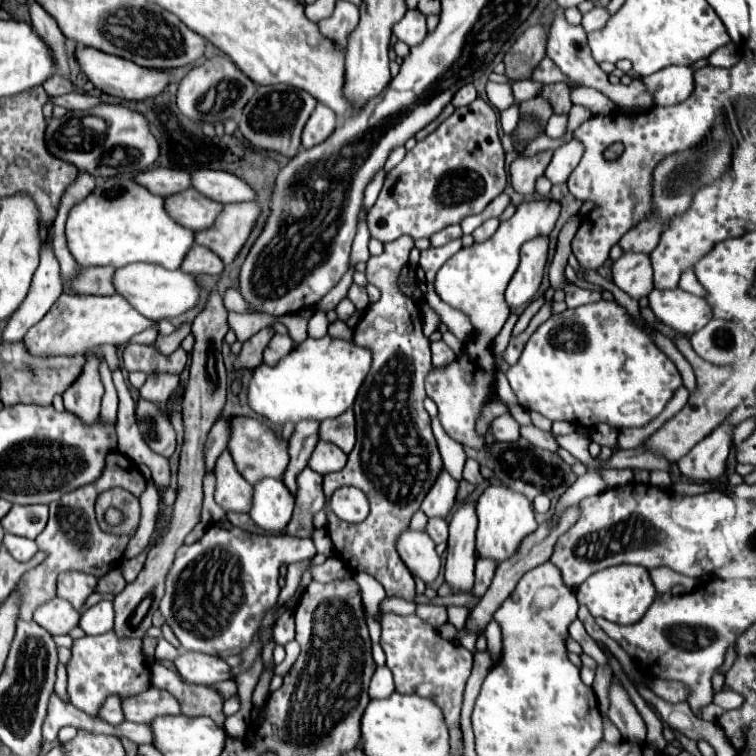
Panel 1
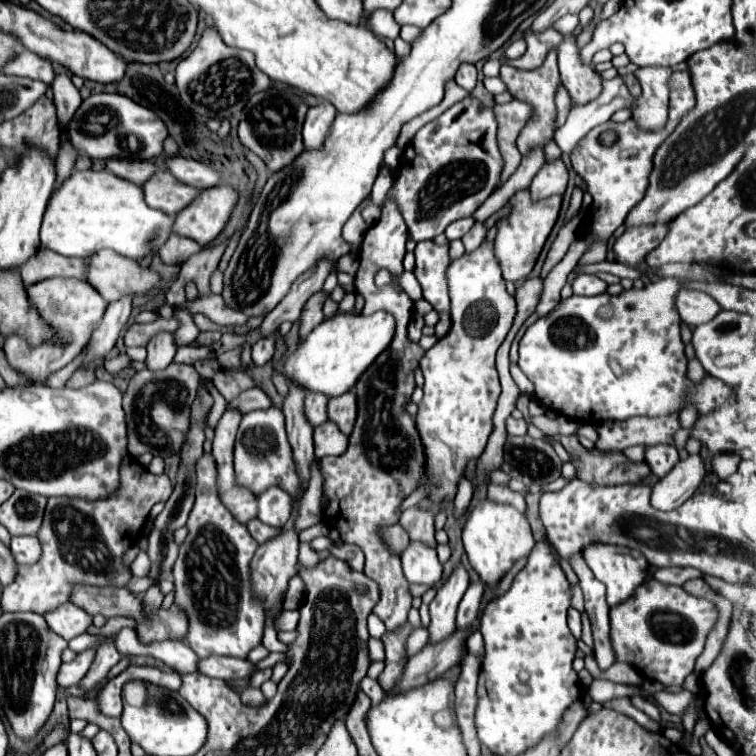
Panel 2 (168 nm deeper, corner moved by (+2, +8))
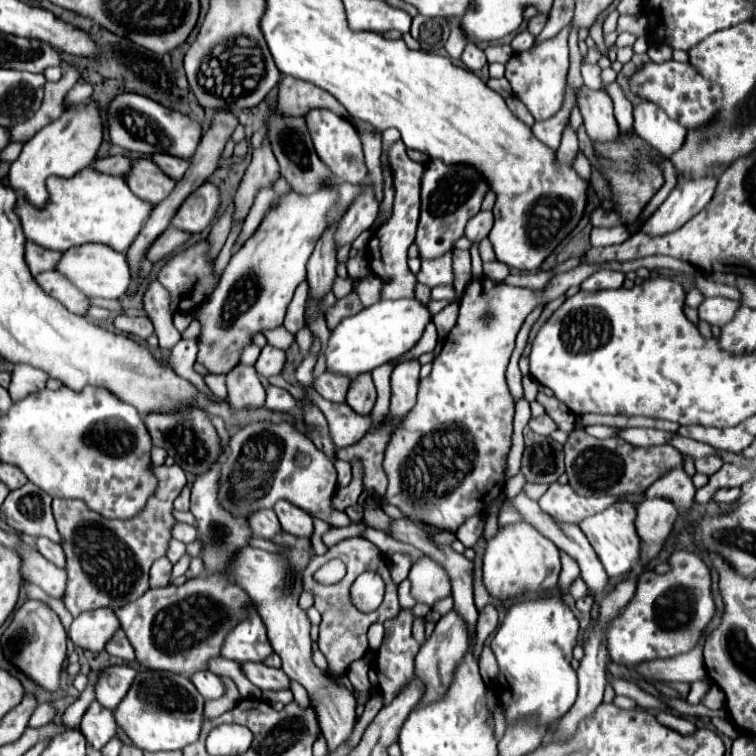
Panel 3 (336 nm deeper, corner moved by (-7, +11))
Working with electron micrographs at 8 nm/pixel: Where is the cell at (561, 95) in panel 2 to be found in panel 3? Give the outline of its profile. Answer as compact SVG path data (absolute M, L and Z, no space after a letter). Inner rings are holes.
M568 90L568 92L566 92L564 108L562 108L556 116L552 116L552 118L548 118L548 120L534 122L534 126L532 126L534 136L536 136L540 142L544 142L546 146L550 146L552 150L556 150L556 148L560 146L562 128L566 126L566 120L570 118L570 110L572 110L572 106L574 106L574 96L572 96L572 92Z

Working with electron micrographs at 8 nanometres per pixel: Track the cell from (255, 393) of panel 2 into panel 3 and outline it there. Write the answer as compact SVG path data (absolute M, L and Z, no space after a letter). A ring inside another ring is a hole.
M270 386L266 390L268 398L266 398L266 408L272 412L290 412L296 408L296 398L292 398L292 394L284 388L278 386Z

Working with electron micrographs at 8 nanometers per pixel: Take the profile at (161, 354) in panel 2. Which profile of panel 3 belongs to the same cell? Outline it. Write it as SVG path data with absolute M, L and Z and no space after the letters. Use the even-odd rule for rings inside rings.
M152 280L148 290L144 292L144 310L148 312L160 338L160 348L172 348L180 340L180 332L172 324L170 294L158 280Z

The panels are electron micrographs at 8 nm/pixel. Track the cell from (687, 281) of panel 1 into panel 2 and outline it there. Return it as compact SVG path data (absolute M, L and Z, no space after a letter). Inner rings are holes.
M663 277L643 289L629 289L619 295L601 293L595 297L569 297L539 321L535 321L519 341L519 367L535 385L535 399L565 417L581 423L601 425L603 421L625 421L635 415L667 415L683 409L685 403L695 403L699 415L713 411L727 399L735 397L735 389L727 387L715 377L705 377L685 399L685 391L691 387L687 381L687 357L679 335L679 315L673 307L673 295L689 283L687 277Z

